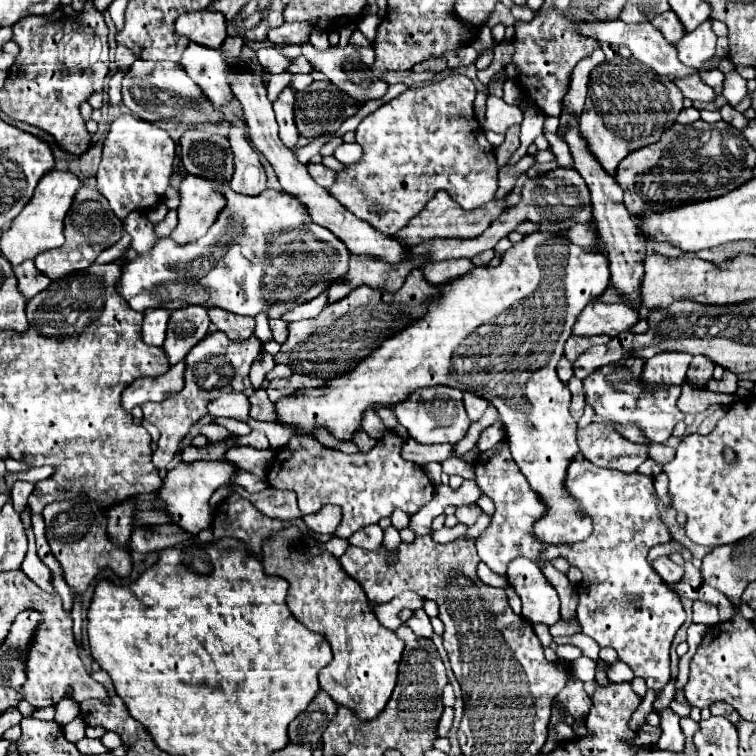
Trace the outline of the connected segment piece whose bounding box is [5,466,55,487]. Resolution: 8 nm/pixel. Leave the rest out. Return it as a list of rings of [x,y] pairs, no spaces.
[[[43,466],[39,468],[31,468],[25,472],[19,473],[7,473],[7,477],[5,477],[5,483],[11,487],[15,481],[27,481],[30,483],[36,483],[40,480],[46,479],[53,475],[55,469],[51,466]]]

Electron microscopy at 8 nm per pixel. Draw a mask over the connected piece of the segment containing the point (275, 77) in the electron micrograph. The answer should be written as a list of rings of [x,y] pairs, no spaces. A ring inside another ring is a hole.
[[[287,71],[273,74],[269,77],[269,81],[267,81],[267,97],[269,97],[271,103],[273,103],[283,89],[289,85],[292,77],[293,74],[287,73]]]

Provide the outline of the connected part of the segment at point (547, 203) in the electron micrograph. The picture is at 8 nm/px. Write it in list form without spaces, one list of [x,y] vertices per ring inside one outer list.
[[[573,167],[549,169],[547,173],[543,173],[535,179],[527,179],[523,185],[523,191],[521,191],[521,201],[515,207],[507,207],[493,221],[493,225],[489,225],[489,229],[481,237],[475,237],[473,241],[427,241],[425,245],[417,245],[417,249],[409,249],[409,251],[411,253],[429,253],[427,263],[435,263],[435,261],[443,261],[443,259],[459,259],[459,257],[473,259],[475,255],[483,253],[485,249],[493,249],[499,239],[507,237],[519,223],[525,223],[525,221],[533,221],[539,225],[563,223],[563,221],[573,225],[573,223],[593,221],[589,189],[587,189],[585,181],[581,179],[581,175]]]

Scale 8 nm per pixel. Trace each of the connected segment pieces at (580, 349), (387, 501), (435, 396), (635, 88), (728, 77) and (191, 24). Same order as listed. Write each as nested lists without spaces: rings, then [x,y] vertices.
[[[569,337],[565,343],[565,357],[573,363],[581,353],[585,353],[593,345],[605,345],[609,343],[609,337]]]
[[[387,431],[369,453],[357,455],[345,455],[337,449],[321,449],[321,445],[313,445],[313,441],[299,441],[299,447],[297,443],[291,447],[289,443],[277,451],[267,481],[273,489],[295,491],[301,509],[301,517],[295,519],[295,525],[305,531],[309,529],[303,523],[303,515],[317,513],[323,505],[339,505],[343,509],[341,525],[333,535],[309,531],[321,543],[331,537],[349,539],[361,527],[379,523],[383,517],[391,517],[395,509],[401,509],[411,517],[435,495],[435,487],[425,469],[401,459],[401,437],[391,431]]]
[[[437,387],[437,389],[421,389],[421,393],[413,393],[411,401],[405,401],[405,405],[397,405],[393,409],[399,423],[409,431],[411,437],[415,437],[419,443],[451,443],[455,445],[461,441],[469,427],[469,417],[463,407],[463,393],[459,389],[451,387]]]
[[[633,59],[618,63],[601,63],[589,75],[587,103],[581,113],[581,133],[589,143],[591,153],[609,175],[615,175],[619,161],[635,149],[641,149],[661,137],[683,109],[683,95],[669,77],[659,77],[654,71]]]
[[[725,73],[723,97],[727,97],[729,105],[737,105],[744,99],[746,94],[746,82],[735,82],[735,73]]]
[[[197,11],[197,13],[183,13],[175,21],[175,33],[181,37],[187,37],[189,41],[209,47],[209,49],[219,49],[221,41],[225,41],[227,31],[225,31],[225,19],[221,13],[209,13],[209,11]]]

